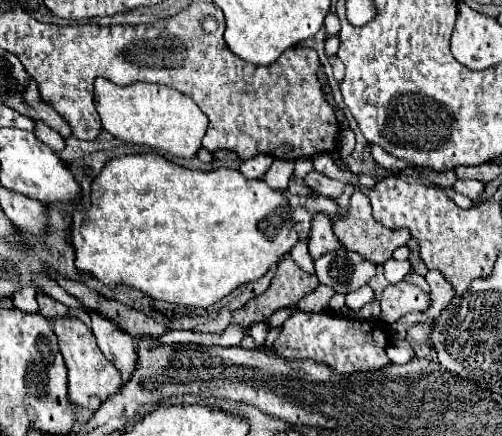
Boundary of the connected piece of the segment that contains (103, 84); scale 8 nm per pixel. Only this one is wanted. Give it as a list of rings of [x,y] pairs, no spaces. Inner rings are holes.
[[[96,78],[94,104],[100,114],[102,128],[118,140],[160,148],[178,158],[192,158],[206,132],[206,114],[198,110],[192,98],[168,86],[148,82],[118,86],[106,78]]]

